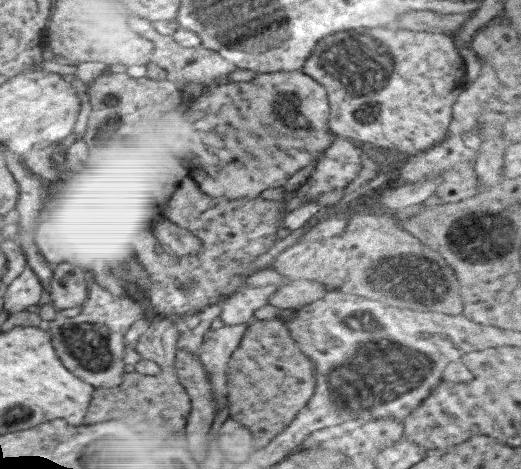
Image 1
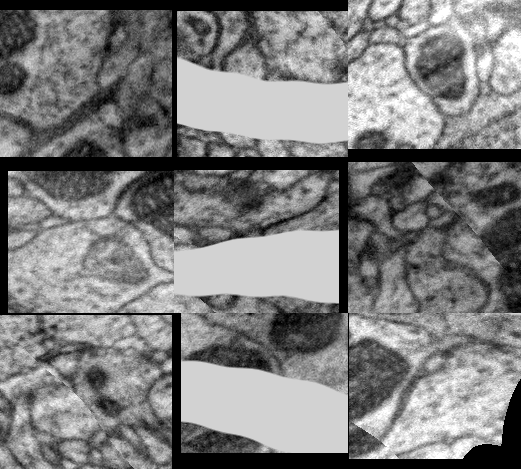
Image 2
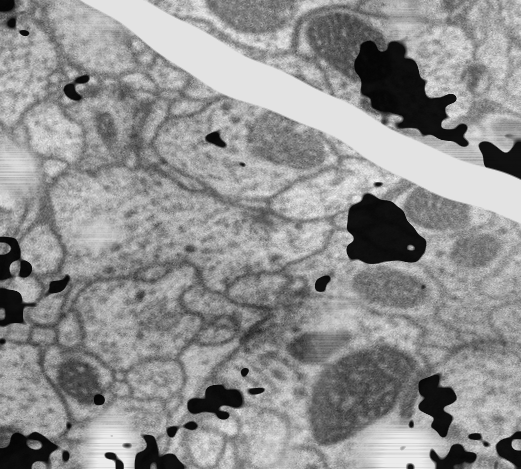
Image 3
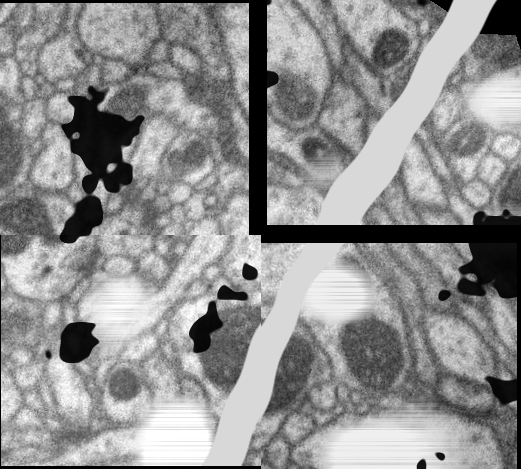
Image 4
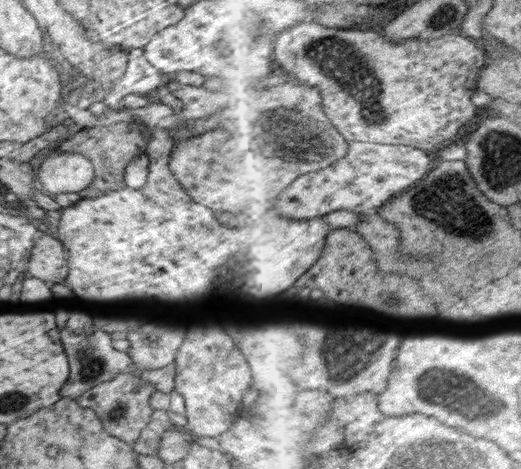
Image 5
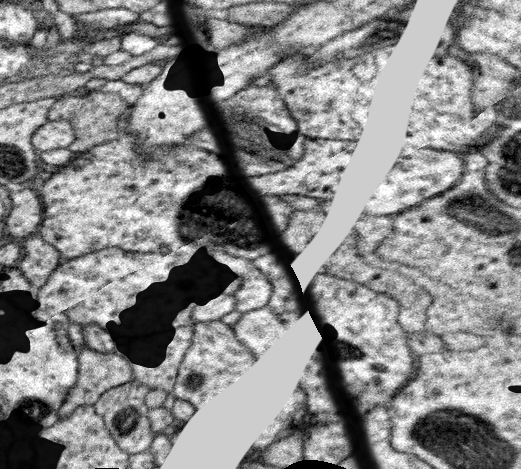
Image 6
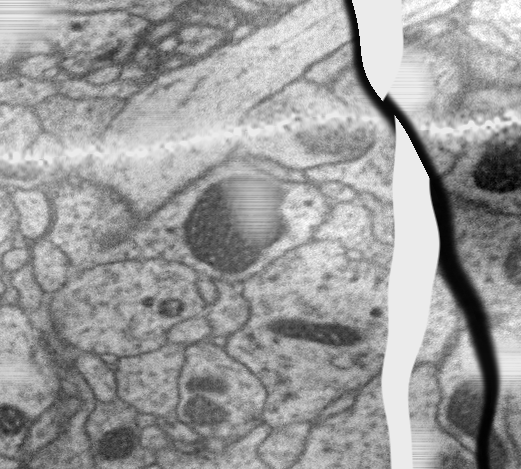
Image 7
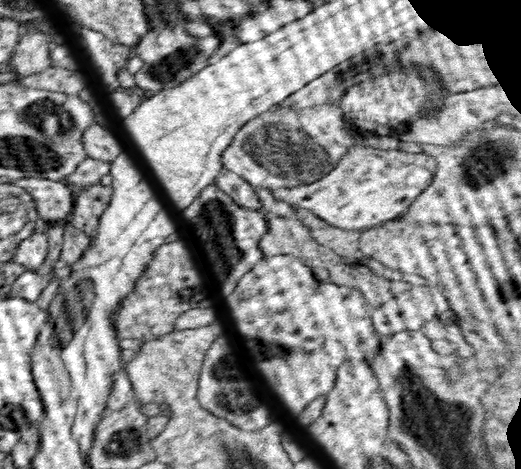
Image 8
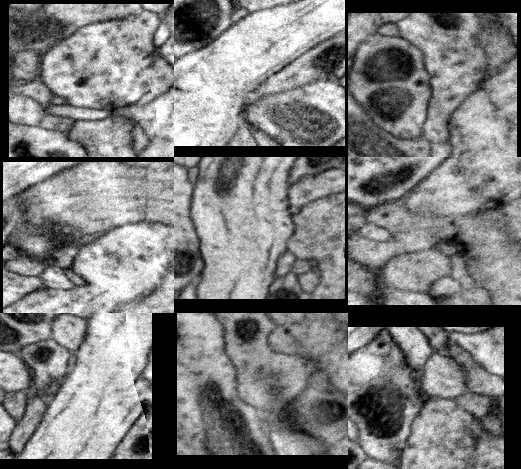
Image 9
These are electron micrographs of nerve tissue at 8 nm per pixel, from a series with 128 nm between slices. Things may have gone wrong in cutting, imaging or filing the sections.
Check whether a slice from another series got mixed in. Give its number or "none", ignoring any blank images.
4

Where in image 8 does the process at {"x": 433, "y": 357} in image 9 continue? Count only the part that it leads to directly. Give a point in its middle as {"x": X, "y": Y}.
{"x": 286, "y": 237}

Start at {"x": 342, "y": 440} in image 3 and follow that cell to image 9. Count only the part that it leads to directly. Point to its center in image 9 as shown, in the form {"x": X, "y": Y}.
{"x": 447, "y": 448}

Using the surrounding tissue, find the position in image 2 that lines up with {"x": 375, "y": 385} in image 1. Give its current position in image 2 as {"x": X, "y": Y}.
{"x": 359, "y": 392}

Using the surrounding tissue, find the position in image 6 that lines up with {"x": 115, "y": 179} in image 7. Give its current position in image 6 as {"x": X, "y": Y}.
{"x": 104, "y": 176}

